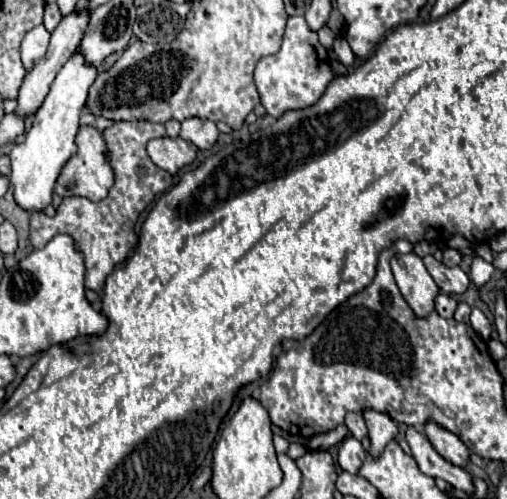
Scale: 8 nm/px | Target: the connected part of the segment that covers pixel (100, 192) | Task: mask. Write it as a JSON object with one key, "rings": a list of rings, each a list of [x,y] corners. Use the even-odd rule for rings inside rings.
{"rings":[[[81,127],[81,131],[77,133],[77,153],[73,155],[73,159],[69,159],[69,163],[65,163],[55,183],[55,191],[59,197],[77,195],[87,197],[91,201],[101,201],[107,197],[111,187],[113,187],[113,169],[107,159],[105,141],[101,139],[101,133],[95,127]]]}

